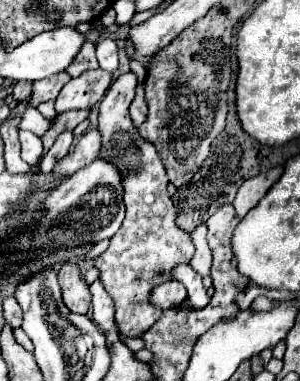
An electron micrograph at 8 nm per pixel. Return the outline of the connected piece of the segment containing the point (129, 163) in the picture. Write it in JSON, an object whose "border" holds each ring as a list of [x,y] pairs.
{"border":[[[135,73],[119,75],[109,87],[99,105],[99,129],[101,129],[101,155],[115,163],[123,171],[123,201],[127,207],[121,229],[111,237],[105,253],[95,259],[95,267],[101,271],[105,291],[115,301],[115,321],[125,337],[141,337],[161,315],[147,303],[151,287],[171,279],[171,269],[179,263],[189,263],[193,257],[193,243],[189,233],[175,225],[175,205],[167,193],[167,175],[163,163],[151,143],[141,139],[135,125],[129,119],[129,103],[135,97],[137,77]]]}

